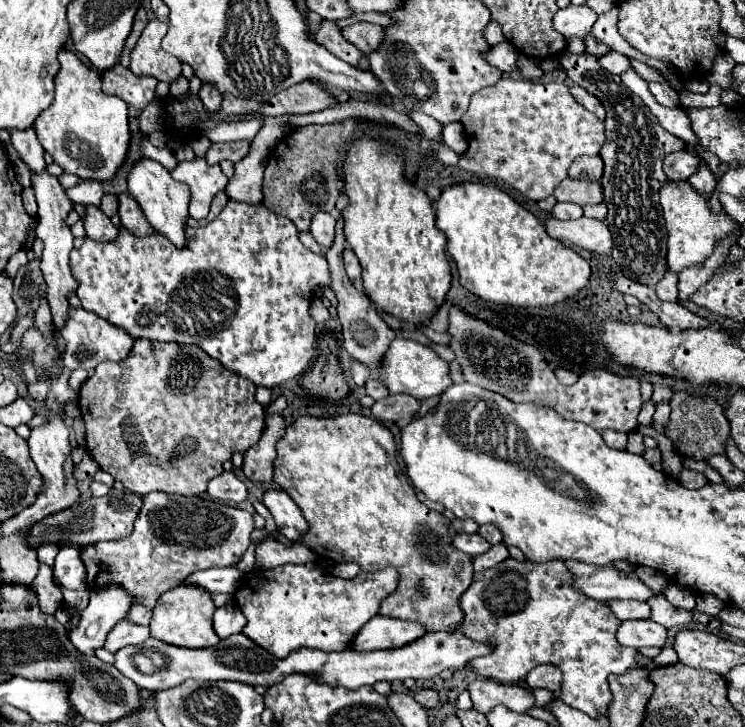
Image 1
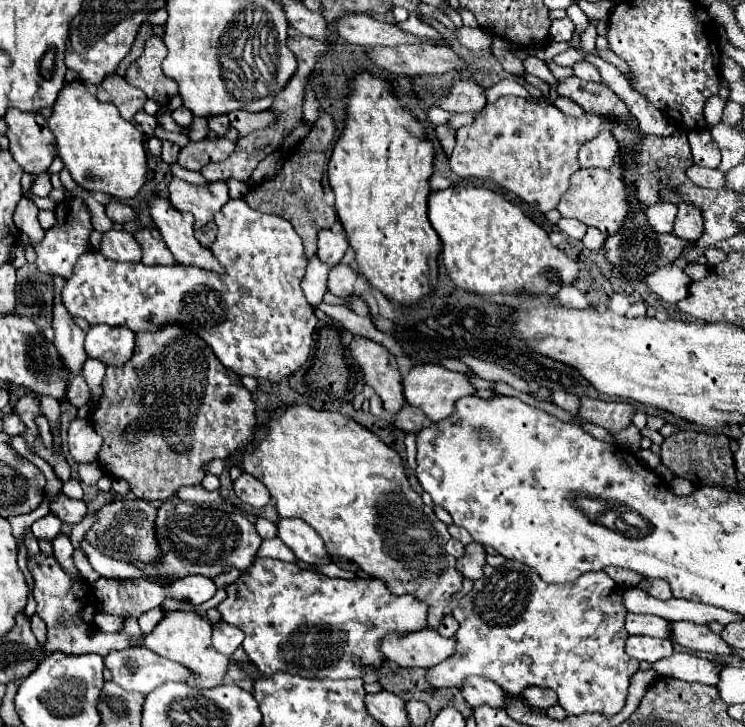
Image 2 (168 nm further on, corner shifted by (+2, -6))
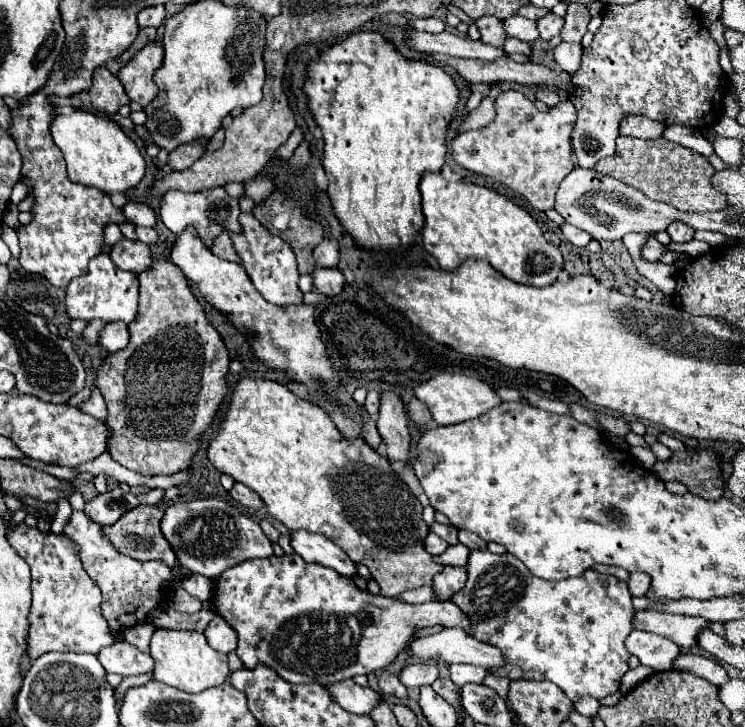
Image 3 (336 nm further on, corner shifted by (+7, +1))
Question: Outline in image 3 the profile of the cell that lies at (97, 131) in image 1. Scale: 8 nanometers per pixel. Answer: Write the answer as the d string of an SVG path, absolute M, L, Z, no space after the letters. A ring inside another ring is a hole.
M81 110L69 116L57 114L51 124L51 134L67 162L67 176L75 184L93 186L105 194L115 194L135 188L145 174L145 160L135 142L107 118Z

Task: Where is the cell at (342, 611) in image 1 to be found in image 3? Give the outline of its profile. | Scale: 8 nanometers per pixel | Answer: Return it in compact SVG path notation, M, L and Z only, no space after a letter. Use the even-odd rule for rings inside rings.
M289 554L289 556L271 556L271 558L257 558L257 560L245 560L229 570L225 570L217 580L215 580L215 594L211 598L213 606L215 606L215 612L221 614L225 620L229 620L229 624L237 630L239 634L239 646L237 646L237 656L241 658L241 662L245 664L245 668L255 668L257 664L265 664L269 666L271 670L275 670L285 682L289 684L311 684L311 682L317 682L321 686L327 686L327 684L333 684L333 682L339 682L339 680L345 680L345 678L353 678L357 674L369 674L369 672L375 672L375 670L383 670L387 668L395 656L405 648L407 640L413 636L415 628L425 628L425 626L435 626L435 624L441 624L445 628L469 628L471 620L465 612L461 612L461 608L457 608L457 604L453 604L451 600L449 602L425 602L425 604L405 604L401 600L395 600L395 598L383 598L383 596L373 596L369 592L361 592L353 580L341 580L341 576L337 576L337 572L333 572L331 568L325 568L321 564L309 564L305 560L301 560L301 556L297 554Z

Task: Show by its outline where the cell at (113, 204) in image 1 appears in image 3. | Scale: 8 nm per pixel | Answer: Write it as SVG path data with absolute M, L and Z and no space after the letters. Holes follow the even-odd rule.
M127 202L123 212L125 212L125 218L129 222L133 222L135 226L151 226L153 228L157 224L157 216L155 216L155 212L147 204Z

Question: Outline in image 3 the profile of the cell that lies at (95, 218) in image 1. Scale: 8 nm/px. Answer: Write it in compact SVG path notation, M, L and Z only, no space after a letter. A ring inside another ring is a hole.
M121 240L119 244L113 246L111 250L111 260L127 272L133 272L135 276L139 276L141 272L147 272L153 266L151 260L151 252L149 246L141 244L141 242L133 242L133 240Z

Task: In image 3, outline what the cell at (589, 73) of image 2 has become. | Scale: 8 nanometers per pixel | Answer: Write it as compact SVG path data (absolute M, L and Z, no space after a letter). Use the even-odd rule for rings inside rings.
M561 42L555 50L553 50L553 58L555 62L565 70L565 72L577 72L579 64L581 64L581 52L583 46L581 44L571 44L571 42Z

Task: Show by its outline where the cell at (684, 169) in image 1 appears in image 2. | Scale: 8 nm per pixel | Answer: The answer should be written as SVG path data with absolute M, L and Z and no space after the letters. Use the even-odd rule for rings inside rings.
M692 165L690 169L686 169L686 175L690 177L690 181L694 181L694 185L702 185L708 189L722 189L724 187L724 173L718 169Z

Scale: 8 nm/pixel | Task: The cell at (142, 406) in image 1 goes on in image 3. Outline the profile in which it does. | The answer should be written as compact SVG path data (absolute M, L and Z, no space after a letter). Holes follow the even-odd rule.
M155 260L153 262L153 270L145 272L141 278L139 278L139 284L141 284L141 292L139 292L139 312L137 312L137 318L129 324L129 332L131 332L131 342L125 346L125 350L119 350L115 354L109 356L109 360L105 360L101 364L101 372L97 374L97 386L105 398L105 404L107 404L107 410L109 410L109 418L107 418L107 426L113 428L113 438L109 440L109 448L111 448L111 458L115 462L119 462L121 466L129 468L129 470L135 470L135 472L141 472L141 474L175 474L175 472L181 472L185 468L189 468L191 464L191 456L197 452L199 448L199 436L209 428L225 392L227 392L227 386L225 386L225 374L229 370L229 354L227 354L227 348L219 336L219 332L209 324L207 316L205 316L205 310L203 306L197 302L197 298L193 296L189 284L187 284L187 278L183 276L183 272L167 262L167 260Z

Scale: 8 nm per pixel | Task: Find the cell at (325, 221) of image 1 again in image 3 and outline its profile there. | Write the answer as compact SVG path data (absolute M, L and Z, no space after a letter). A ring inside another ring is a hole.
M323 240L313 252L317 264L323 268L335 268L339 262L339 244L337 240Z

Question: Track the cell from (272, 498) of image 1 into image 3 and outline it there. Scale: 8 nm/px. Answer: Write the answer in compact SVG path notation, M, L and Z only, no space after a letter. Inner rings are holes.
M297 530L291 534L291 546L307 562L319 562L323 566L329 566L335 572L339 572L339 576L345 578L357 576L355 562L351 562L351 558L323 534Z

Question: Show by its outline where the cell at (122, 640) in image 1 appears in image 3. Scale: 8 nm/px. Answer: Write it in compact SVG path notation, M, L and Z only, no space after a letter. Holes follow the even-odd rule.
M21 522L15 528L7 530L9 544L17 550L17 554L31 566L31 590L33 590L33 606L29 622L33 628L29 630L29 656L31 660L37 660L41 654L47 652L89 652L97 654L103 646L111 646L113 634L109 632L109 626L105 624L105 618L101 616L101 592L93 580L89 580L83 562L79 558L79 546L69 540L65 534L53 534L53 532L41 532L39 528L29 528L25 522Z

